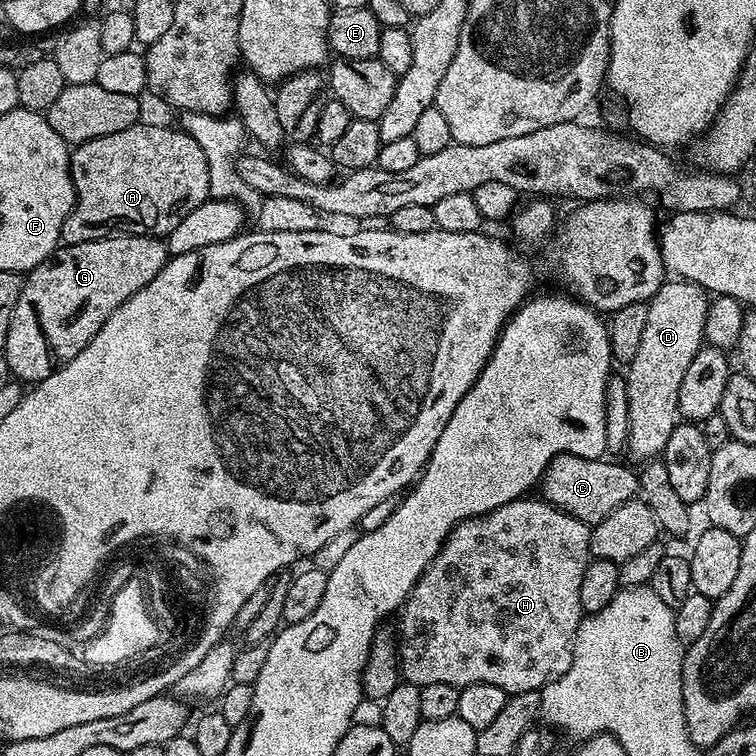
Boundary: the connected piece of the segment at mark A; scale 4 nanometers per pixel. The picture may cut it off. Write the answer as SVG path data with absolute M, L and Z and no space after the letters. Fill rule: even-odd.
M141 122L130 126L130 130L118 130L118 134L102 134L102 138L90 138L90 142L82 142L71 149L70 159L72 162L72 181L76 187L76 204L72 213L66 218L62 226L61 241L64 244L81 244L98 238L106 238L113 234L126 236L158 236L164 238L170 233L182 218L186 217L195 207L202 206L209 199L209 171L207 169L206 155L203 154L205 145L199 143L188 132L180 128L167 128L164 124L147 124Z

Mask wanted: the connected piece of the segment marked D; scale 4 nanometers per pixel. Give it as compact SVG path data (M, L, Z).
M679 278L669 279L661 284L652 299L647 301L646 331L642 333L642 342L638 346L638 354L626 365L626 379L630 394L630 434L628 435L627 455L632 455L637 462L659 457L663 453L666 442L670 442L670 434L678 423L678 389L682 387L682 377L690 362L694 362L694 354L705 347L704 327L710 303L709 293L699 284L691 280Z

